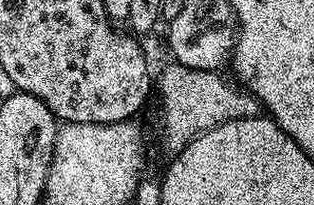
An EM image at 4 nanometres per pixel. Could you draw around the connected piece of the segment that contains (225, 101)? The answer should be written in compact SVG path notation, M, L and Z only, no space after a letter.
M176 62L170 65L161 80L159 76L159 88L166 95L161 100L161 106L165 110L165 148L169 154L182 152L196 136L215 126L262 115L263 109L257 97L242 88L236 79L220 76L222 73L217 70L197 70Z

